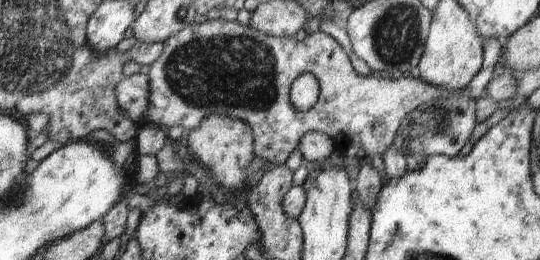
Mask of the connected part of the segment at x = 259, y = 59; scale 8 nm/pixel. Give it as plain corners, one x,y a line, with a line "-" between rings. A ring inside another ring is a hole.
214,19
201,24
194,22
167,38
164,44
164,50
158,60
150,65
147,74
150,79
150,106
145,123
165,130
180,126
186,134
193,128
198,128
202,119
214,113
243,120
252,129
255,156
264,157
268,164
284,165
288,156
297,149
302,135
310,131
327,134
333,140
335,150
343,156
363,159
366,156
382,155
393,144
396,131
407,114
431,100
447,99
465,91
437,87
420,77
415,78
407,74
397,75
392,79
362,76
354,70
342,46
322,31
308,34
303,41
298,41
296,38
278,38
254,30
236,20
-
304,73
313,74
321,88
319,102
308,112
294,108
289,95
291,84
298,75

